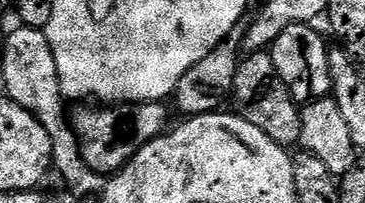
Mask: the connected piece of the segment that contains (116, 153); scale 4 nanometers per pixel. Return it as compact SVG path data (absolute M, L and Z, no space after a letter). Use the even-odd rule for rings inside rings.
M137 101L134 103L107 103L102 107L95 107L99 109L79 109L74 110L73 116L70 118L71 128L75 130L76 136L79 137L79 143L81 146L81 150L83 153L83 158L85 159L85 163L87 166L91 168L92 174L99 175L99 173L107 173L106 175L114 175L119 172L120 169L123 168L124 165L127 164L128 161L131 160L132 155L134 155L138 149L141 147L145 147L154 137L160 137L163 132L168 128L167 125L167 109L166 104L163 101Z

